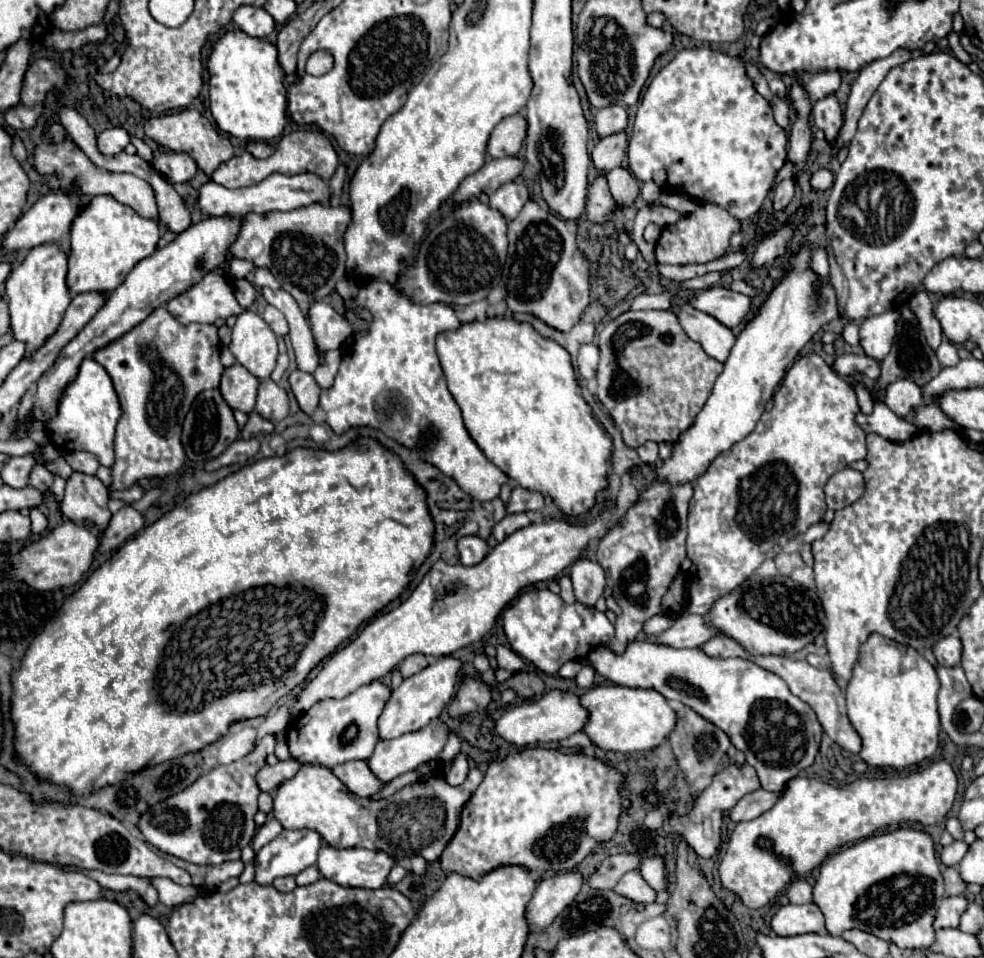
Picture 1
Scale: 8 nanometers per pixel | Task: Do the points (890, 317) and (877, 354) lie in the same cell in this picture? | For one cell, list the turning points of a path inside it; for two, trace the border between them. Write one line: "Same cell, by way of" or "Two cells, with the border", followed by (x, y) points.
Same cell, by way of (881, 336)

